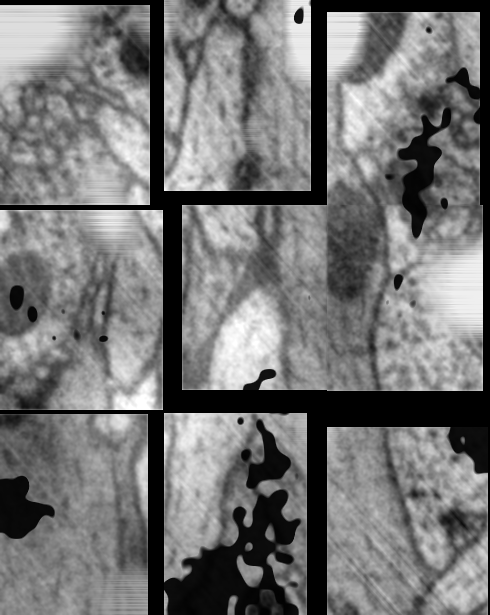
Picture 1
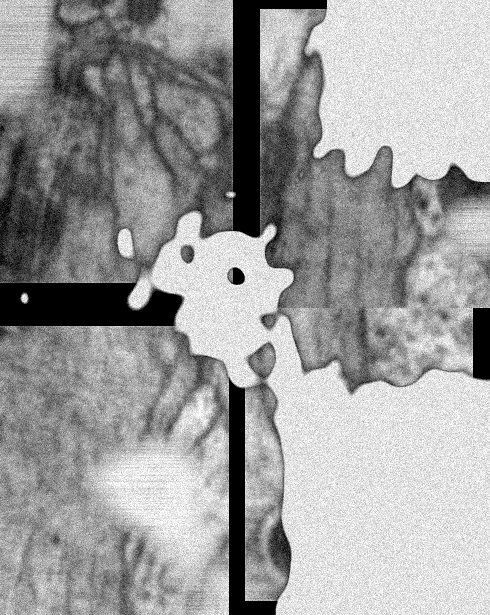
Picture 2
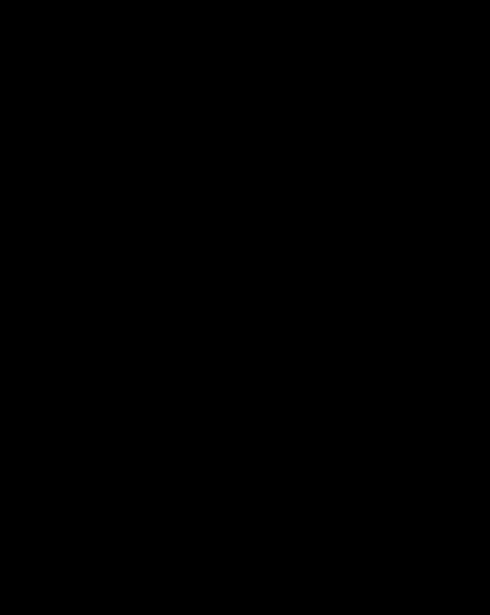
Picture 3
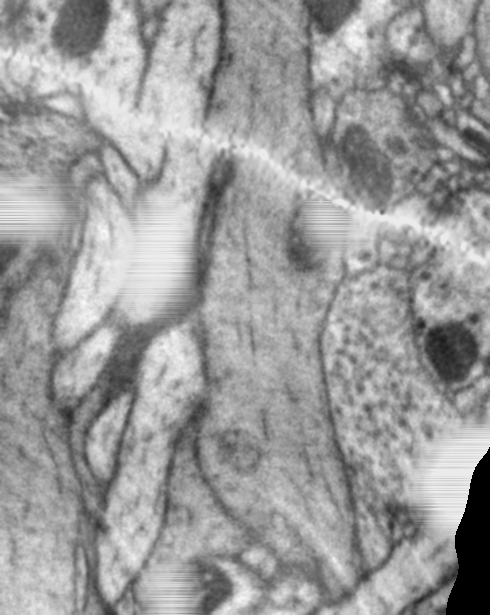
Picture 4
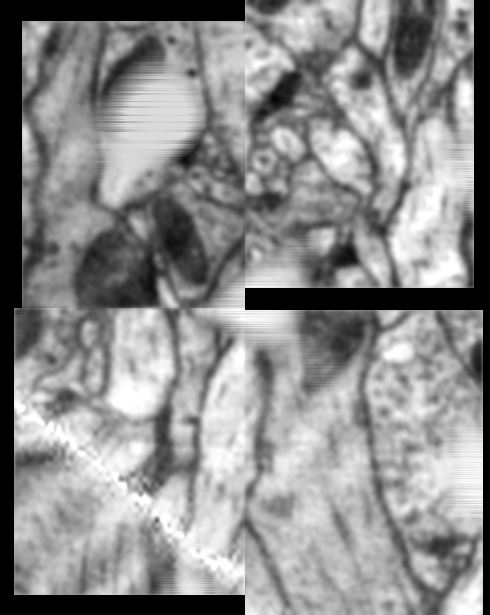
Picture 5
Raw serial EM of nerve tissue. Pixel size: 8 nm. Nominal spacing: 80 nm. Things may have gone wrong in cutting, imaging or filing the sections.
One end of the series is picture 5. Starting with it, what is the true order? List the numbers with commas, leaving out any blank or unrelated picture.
5, 1, 4, 2

